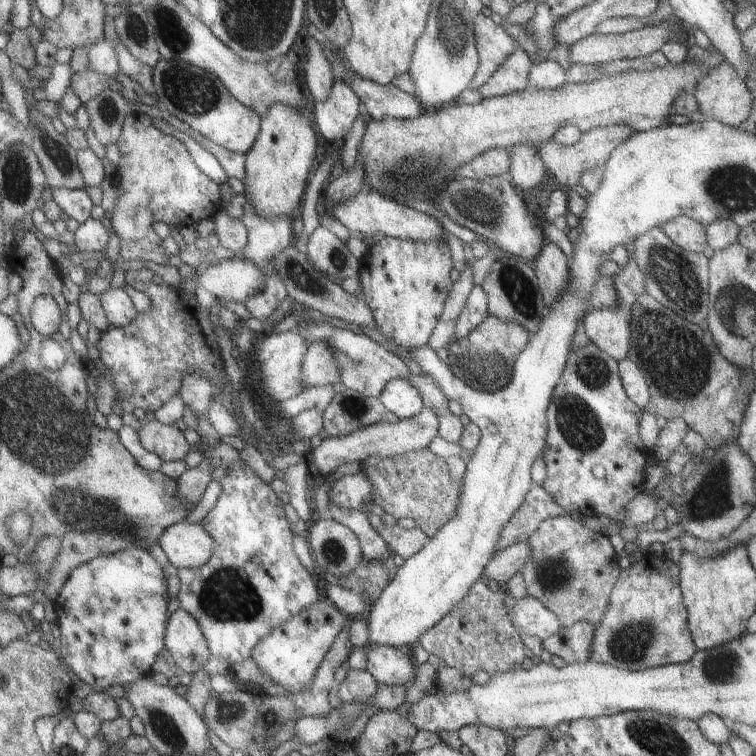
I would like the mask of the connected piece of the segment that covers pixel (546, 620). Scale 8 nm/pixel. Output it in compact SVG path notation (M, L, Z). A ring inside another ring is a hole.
M533 597L516 599L512 612L507 613L520 636L537 636L544 641L562 628L556 614L552 614Z

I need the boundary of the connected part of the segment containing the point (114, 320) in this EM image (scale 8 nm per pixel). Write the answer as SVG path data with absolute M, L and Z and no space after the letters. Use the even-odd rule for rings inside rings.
M111 288L101 298L111 328L128 327L132 322L136 322L136 318L140 316L132 296L126 292L125 288Z

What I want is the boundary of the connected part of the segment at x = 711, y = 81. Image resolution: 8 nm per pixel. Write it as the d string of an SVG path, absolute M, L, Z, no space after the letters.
M722 61L702 75L694 86L694 92L698 108L706 119L714 119L725 125L740 127L748 118L754 104L755 96L752 96L744 76L739 73L728 61Z

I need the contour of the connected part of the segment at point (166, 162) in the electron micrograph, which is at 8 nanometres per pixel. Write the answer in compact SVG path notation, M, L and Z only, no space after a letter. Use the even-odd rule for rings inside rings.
M131 113L126 124L125 131L119 141L122 148L124 160L118 165L120 178L120 188L124 194L120 193L120 201L117 207L111 213L110 217L113 227L121 238L121 258L126 261L144 260L144 262L154 262L158 264L166 264L170 262L172 256L164 250L162 246L162 236L158 236L156 228L151 227L152 221L156 220L167 224L172 224L172 220L178 220L176 216L188 216L188 220L212 219L214 214L218 215L225 210L225 204L222 201L222 185L214 182L210 176L206 176L198 164L194 162L188 146L178 140L176 136L164 134L156 124L152 117Z

